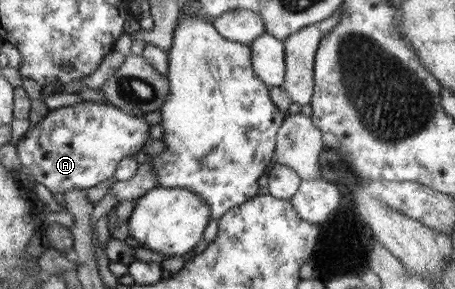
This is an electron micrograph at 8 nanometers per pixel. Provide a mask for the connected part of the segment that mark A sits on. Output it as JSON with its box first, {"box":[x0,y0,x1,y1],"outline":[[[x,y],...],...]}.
{"box":[16,100,151,193],"outline":[[[83,100],[76,105],[49,110],[38,124],[29,127],[26,135],[16,143],[18,157],[24,166],[23,172],[34,175],[38,183],[45,185],[52,193],[66,193],[74,189],[86,190],[101,184],[115,175],[119,161],[136,156],[143,145],[151,139],[151,124],[143,116],[135,116],[122,111],[112,104]]]}

